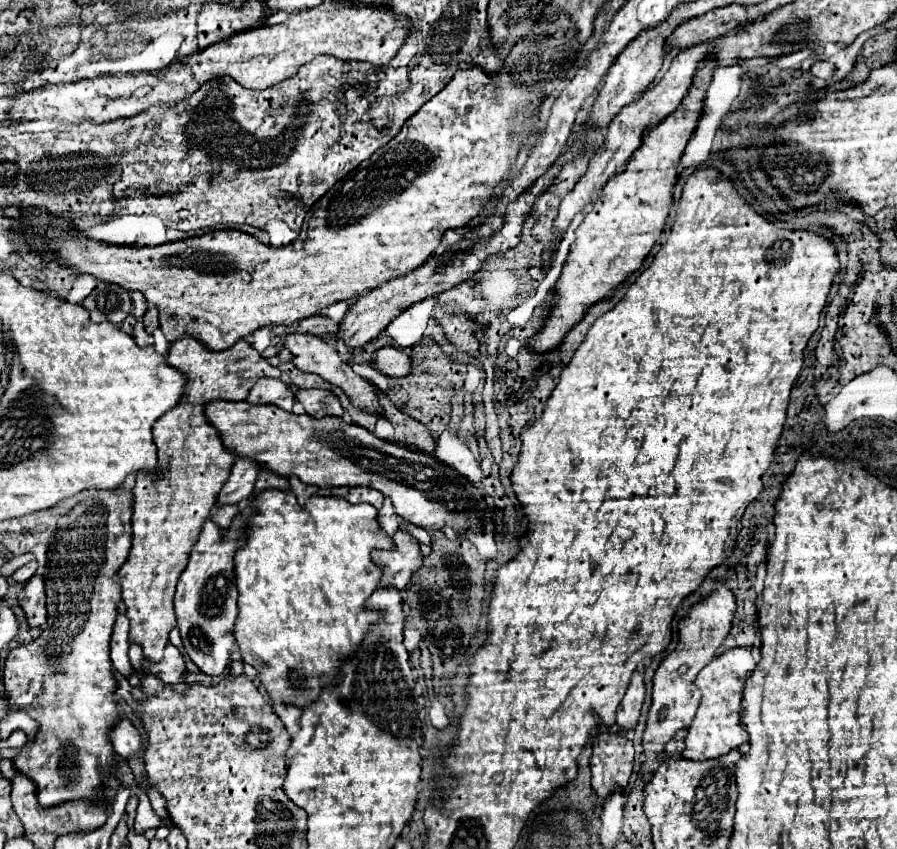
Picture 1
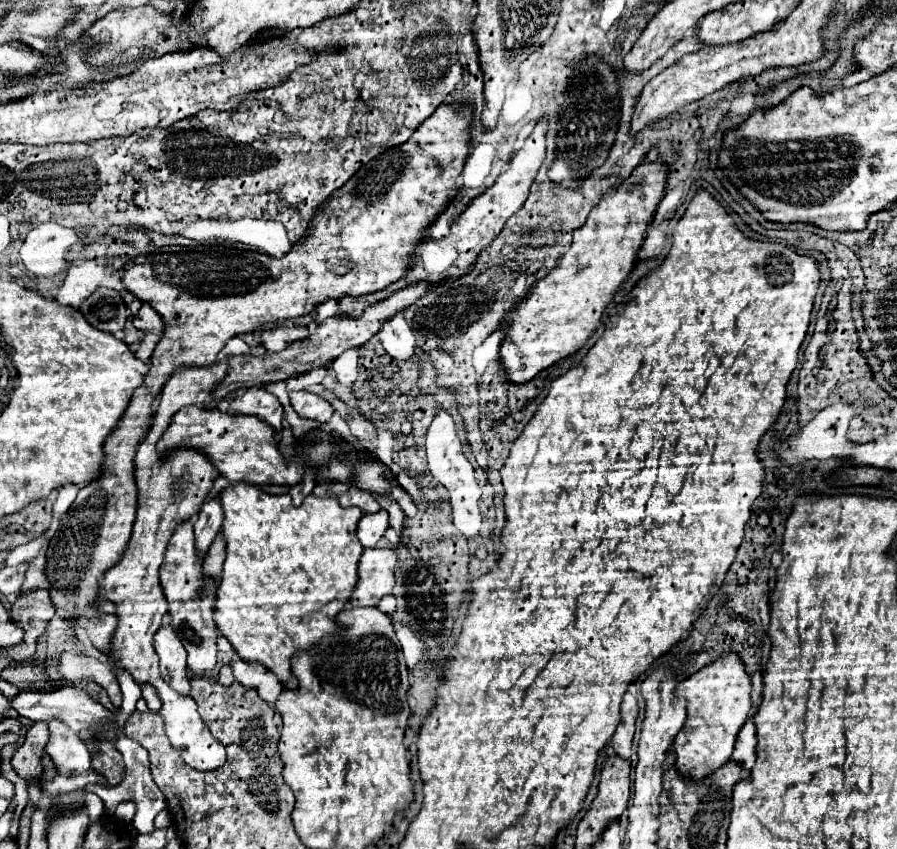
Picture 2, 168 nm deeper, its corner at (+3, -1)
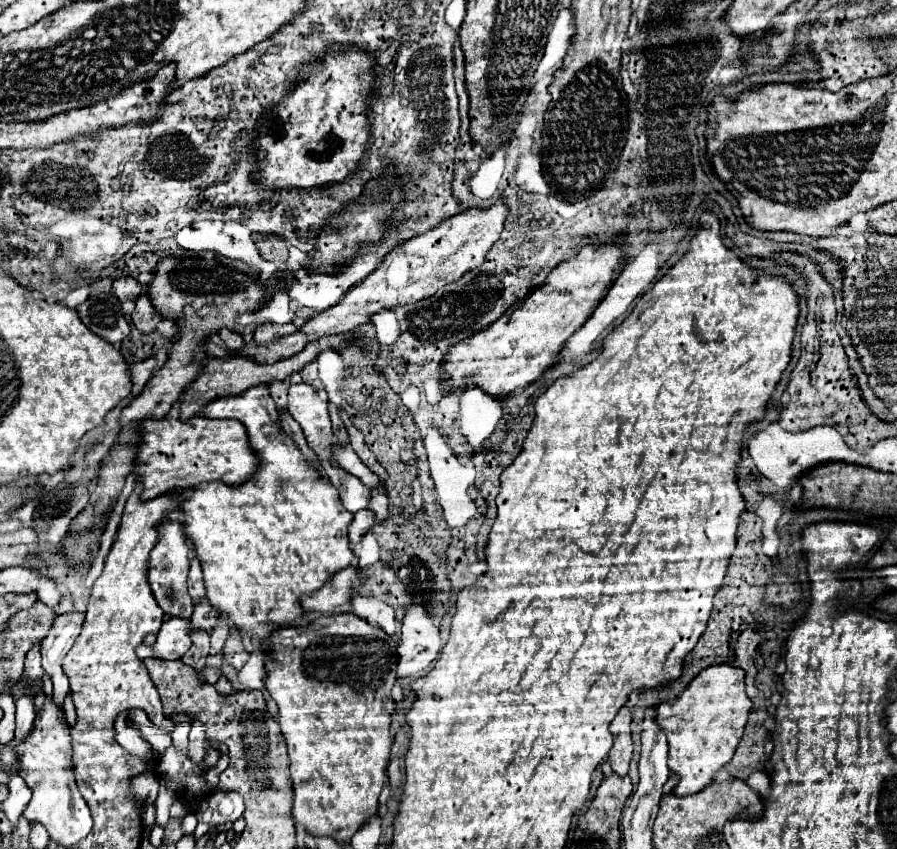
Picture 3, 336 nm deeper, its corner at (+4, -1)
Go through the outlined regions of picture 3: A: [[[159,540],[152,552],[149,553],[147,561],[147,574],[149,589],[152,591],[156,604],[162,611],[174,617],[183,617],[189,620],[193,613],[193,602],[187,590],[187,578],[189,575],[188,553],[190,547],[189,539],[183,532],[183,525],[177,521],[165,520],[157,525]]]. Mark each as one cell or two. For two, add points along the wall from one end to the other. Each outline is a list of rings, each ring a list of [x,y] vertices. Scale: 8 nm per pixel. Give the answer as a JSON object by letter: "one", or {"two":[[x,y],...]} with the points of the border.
{"A":"one"}

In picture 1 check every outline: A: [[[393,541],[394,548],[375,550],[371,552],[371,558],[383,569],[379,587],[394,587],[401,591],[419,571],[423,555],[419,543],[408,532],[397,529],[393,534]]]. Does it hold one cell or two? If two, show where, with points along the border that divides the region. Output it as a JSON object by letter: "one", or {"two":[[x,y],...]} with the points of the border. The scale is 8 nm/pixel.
{"A":"one"}

